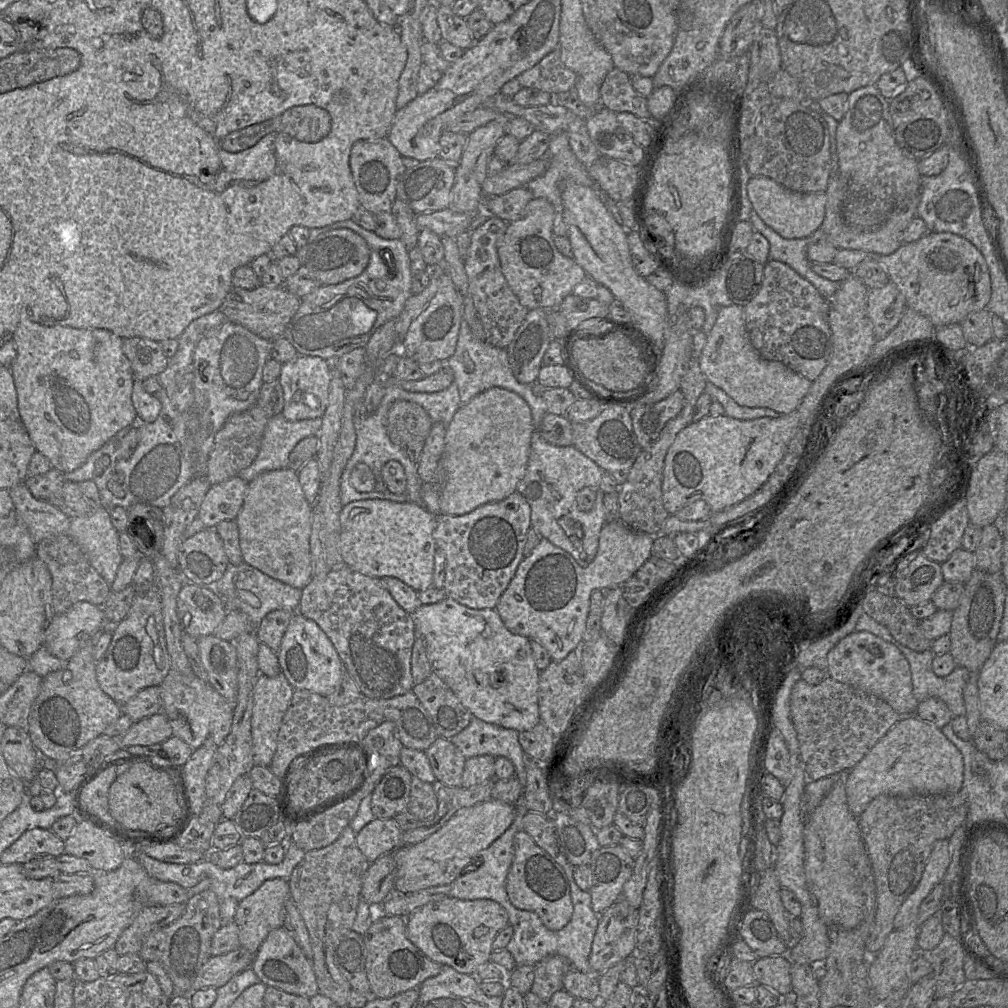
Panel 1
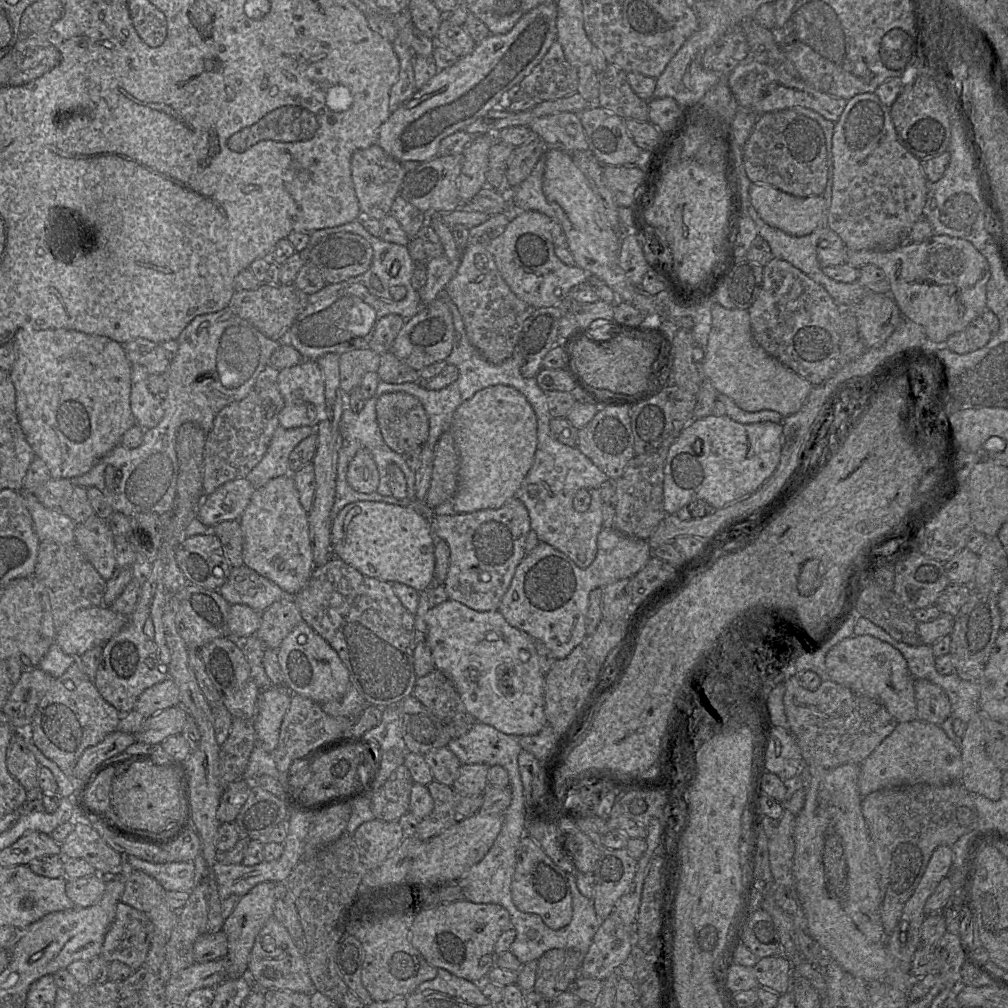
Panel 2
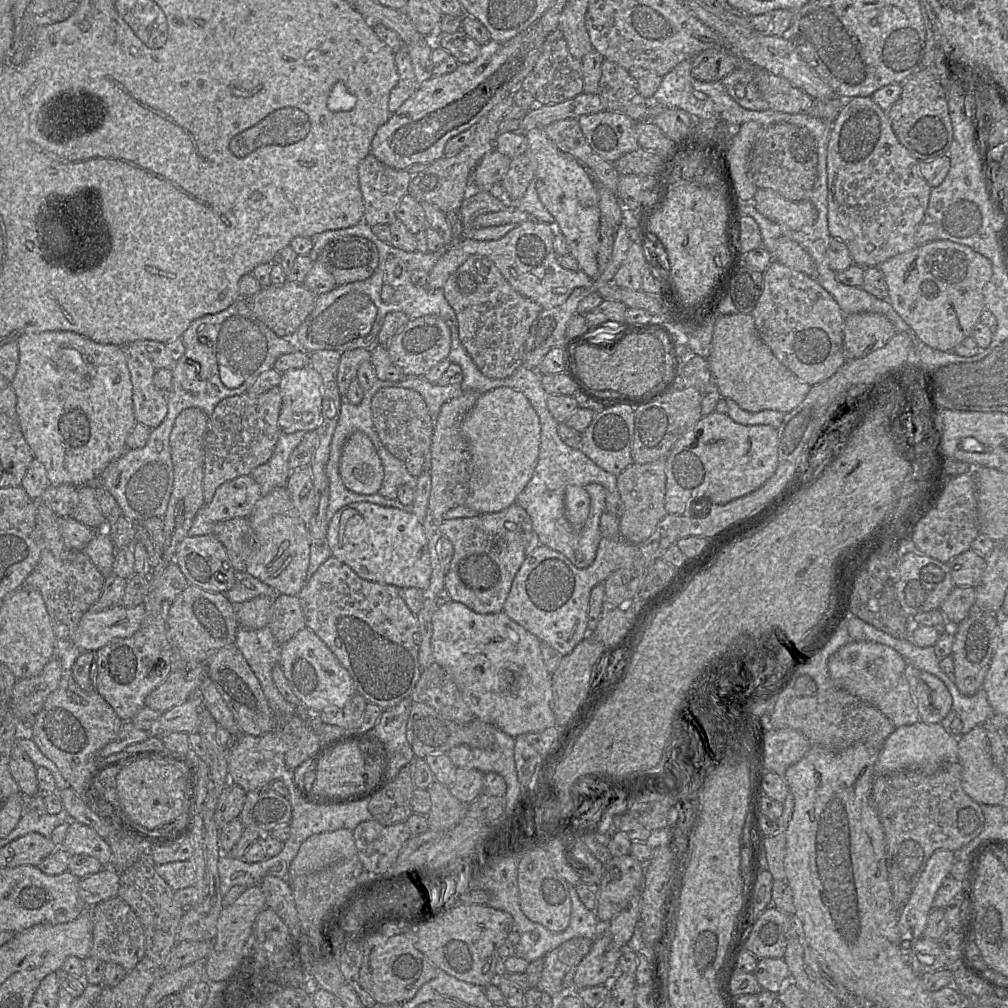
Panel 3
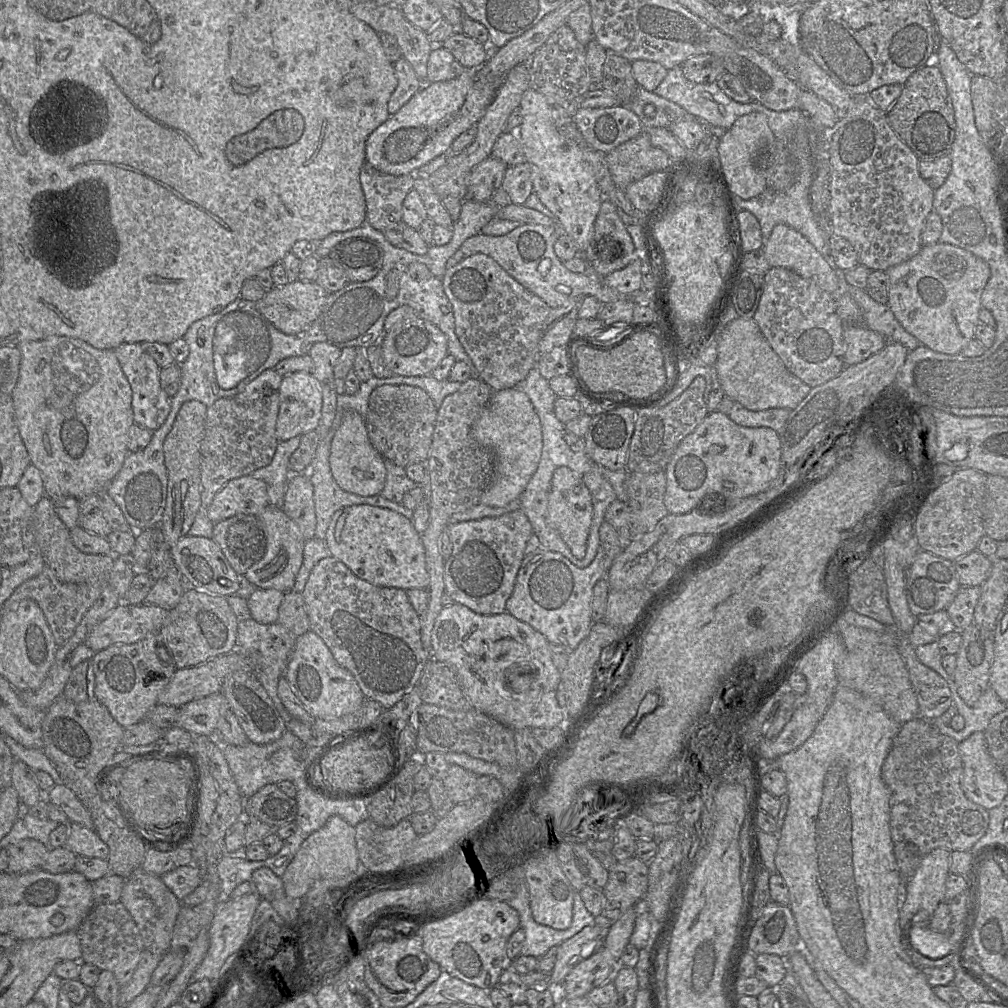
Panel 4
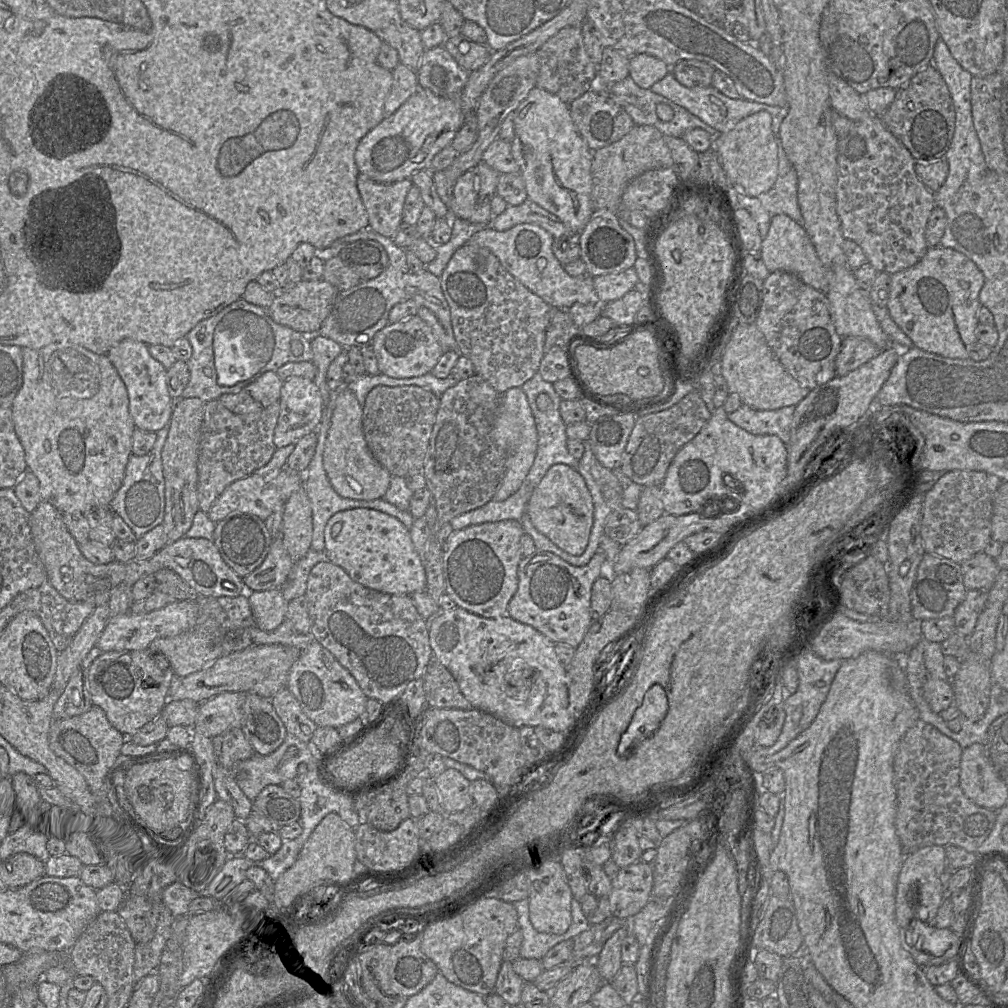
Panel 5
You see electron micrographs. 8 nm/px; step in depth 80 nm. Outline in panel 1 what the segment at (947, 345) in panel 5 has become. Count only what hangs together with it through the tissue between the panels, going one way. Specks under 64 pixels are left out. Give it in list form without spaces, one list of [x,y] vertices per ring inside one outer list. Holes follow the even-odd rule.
[[[927,232],[889,255],[838,249],[833,263],[853,271],[864,260],[879,263],[905,297],[906,306],[928,317],[934,326],[960,323],[968,314],[986,308],[990,300],[991,281],[985,259],[970,241],[950,232]]]

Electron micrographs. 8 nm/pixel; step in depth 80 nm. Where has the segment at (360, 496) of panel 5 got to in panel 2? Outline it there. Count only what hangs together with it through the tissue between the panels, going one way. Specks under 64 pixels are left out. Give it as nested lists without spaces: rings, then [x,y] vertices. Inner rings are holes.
[[[360,449],[356,452],[348,465],[346,479],[357,492],[370,494],[377,490],[380,477],[369,450]]]

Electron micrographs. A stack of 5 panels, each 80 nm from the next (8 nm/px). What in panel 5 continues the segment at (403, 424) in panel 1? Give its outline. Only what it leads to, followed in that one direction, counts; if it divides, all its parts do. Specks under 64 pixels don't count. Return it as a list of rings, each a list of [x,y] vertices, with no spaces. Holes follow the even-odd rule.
[[[375,386],[362,406],[362,428],[373,457],[391,476],[423,471],[440,398],[418,386]]]

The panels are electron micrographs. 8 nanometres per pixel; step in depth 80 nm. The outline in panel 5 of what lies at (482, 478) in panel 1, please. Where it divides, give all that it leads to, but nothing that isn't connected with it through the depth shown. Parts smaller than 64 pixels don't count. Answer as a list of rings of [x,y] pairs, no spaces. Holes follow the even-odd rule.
[[[512,387],[500,394],[494,425],[490,431],[492,440],[506,452],[506,470],[501,485],[491,500],[503,501],[522,485],[533,465],[537,450],[537,429],[527,396],[521,387]]]

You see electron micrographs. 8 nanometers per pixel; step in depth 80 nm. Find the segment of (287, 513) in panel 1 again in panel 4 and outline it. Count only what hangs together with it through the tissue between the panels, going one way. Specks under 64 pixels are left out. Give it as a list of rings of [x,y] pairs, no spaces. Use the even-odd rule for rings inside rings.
[[[268,506],[259,516],[266,533],[266,552],[252,565],[244,577],[256,588],[276,589],[283,593],[292,591],[296,576],[303,563],[303,539],[298,526],[284,513],[282,508]]]

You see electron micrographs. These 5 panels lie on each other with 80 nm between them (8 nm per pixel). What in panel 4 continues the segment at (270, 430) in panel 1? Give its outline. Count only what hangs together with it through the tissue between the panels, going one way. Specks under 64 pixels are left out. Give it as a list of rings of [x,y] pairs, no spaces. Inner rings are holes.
[[[300,436],[278,442],[271,463],[254,471],[250,476],[266,483],[269,506],[282,508],[291,473],[289,459],[300,443]]]

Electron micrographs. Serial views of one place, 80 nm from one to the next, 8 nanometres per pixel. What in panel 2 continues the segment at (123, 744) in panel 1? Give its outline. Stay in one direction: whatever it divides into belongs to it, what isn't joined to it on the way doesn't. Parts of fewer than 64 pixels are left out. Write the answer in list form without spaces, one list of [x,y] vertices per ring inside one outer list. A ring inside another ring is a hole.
[[[179,704],[145,719],[135,740],[146,744],[159,744],[171,735],[180,734],[188,714]]]

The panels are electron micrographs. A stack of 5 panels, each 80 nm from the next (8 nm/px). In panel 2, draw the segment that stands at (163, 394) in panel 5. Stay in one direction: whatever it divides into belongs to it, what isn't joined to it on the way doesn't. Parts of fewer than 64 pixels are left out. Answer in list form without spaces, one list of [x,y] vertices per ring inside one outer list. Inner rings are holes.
[[[131,364],[130,406],[136,424],[144,429],[155,427],[163,417],[162,400],[148,389],[149,373],[140,364]]]

